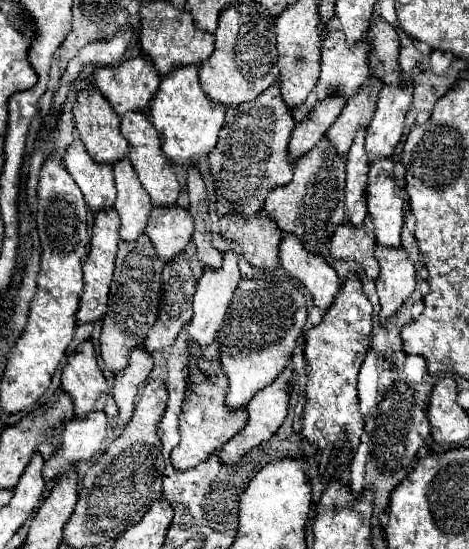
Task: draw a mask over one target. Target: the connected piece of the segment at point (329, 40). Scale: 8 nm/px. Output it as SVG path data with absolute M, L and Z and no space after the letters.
M341 31L329 33L323 39L323 49L321 49L321 75L319 75L319 81L315 87L317 101L323 101L331 95L341 95L343 99L351 99L353 95L357 95L359 87L369 77L367 53L369 53L369 45L365 41L349 47L349 45L345 45L345 35Z

